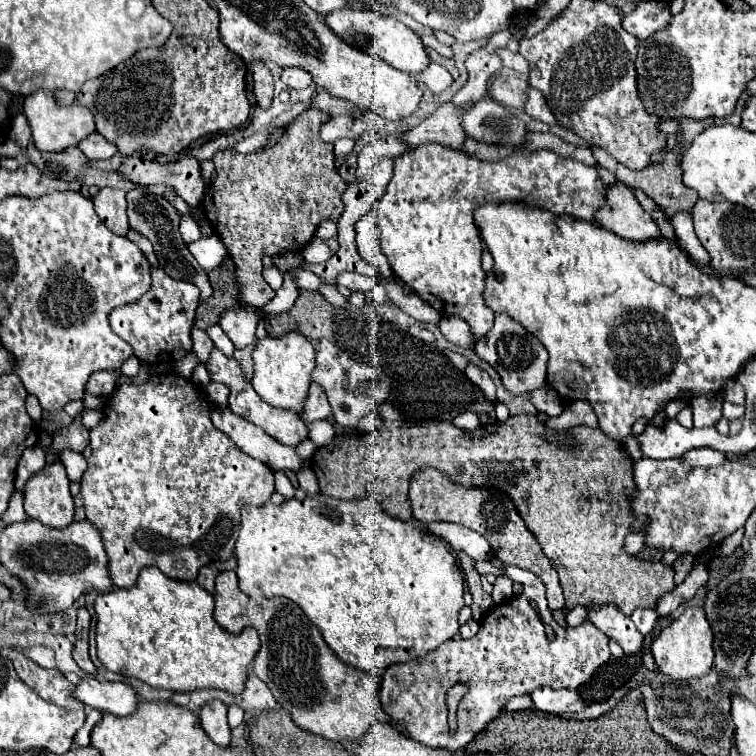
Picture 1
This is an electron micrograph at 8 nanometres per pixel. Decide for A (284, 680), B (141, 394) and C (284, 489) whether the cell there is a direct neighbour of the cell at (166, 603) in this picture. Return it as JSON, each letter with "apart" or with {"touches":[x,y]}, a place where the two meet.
{"A":{"touches":[238,632]},"B":{"touches":[157,568]},"C":"apart"}

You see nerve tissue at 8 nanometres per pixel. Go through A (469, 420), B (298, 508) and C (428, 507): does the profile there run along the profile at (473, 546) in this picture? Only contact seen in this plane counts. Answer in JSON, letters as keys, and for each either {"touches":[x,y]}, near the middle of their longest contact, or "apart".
{"A":"apart","B":{"touches":[443,540]},"C":{"touches":[467,528]}}

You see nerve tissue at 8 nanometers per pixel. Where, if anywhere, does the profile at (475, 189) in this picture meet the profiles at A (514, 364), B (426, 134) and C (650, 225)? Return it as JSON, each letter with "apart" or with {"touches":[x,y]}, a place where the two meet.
{"A":{"touches":[489,331]},"B":{"touches":[438,143]},"C":{"touches":[606,202]}}

